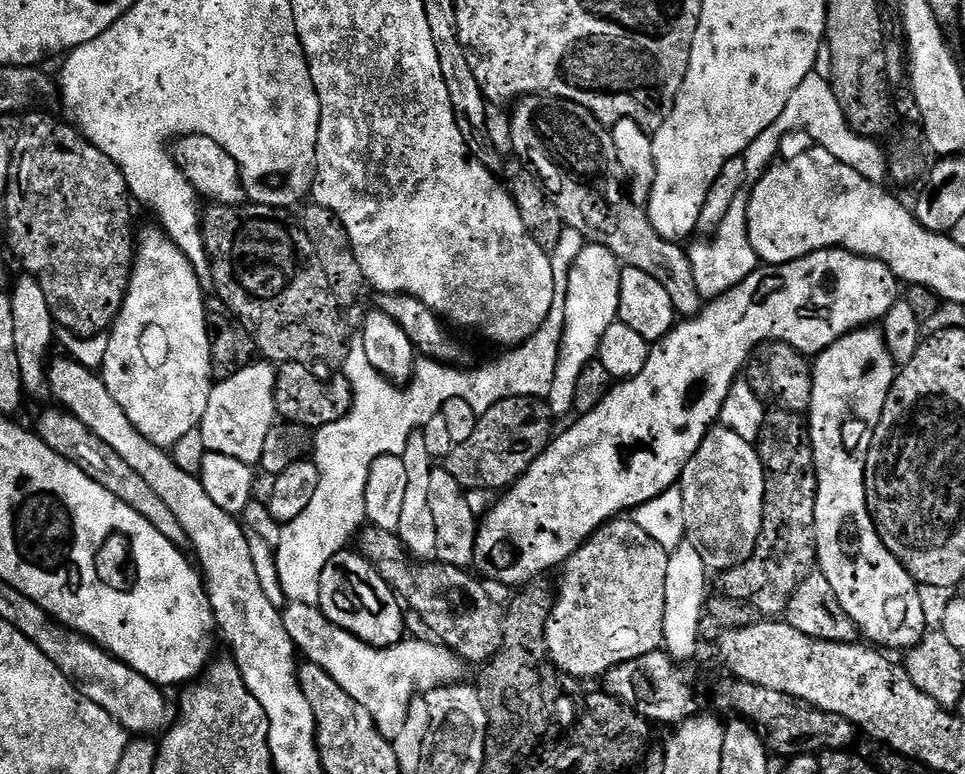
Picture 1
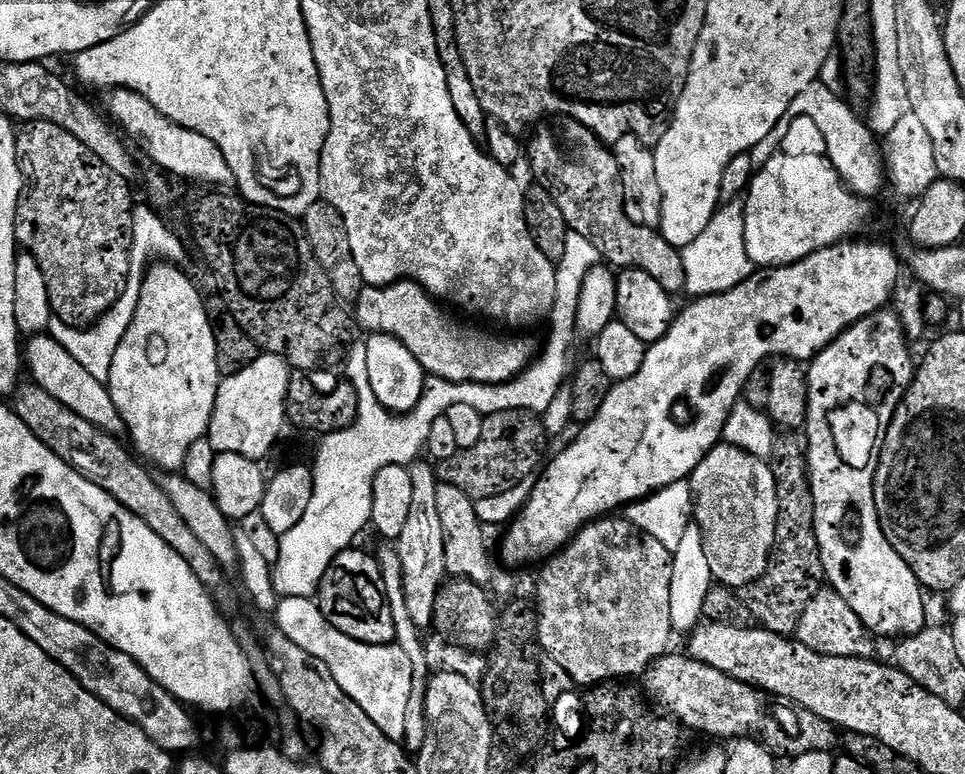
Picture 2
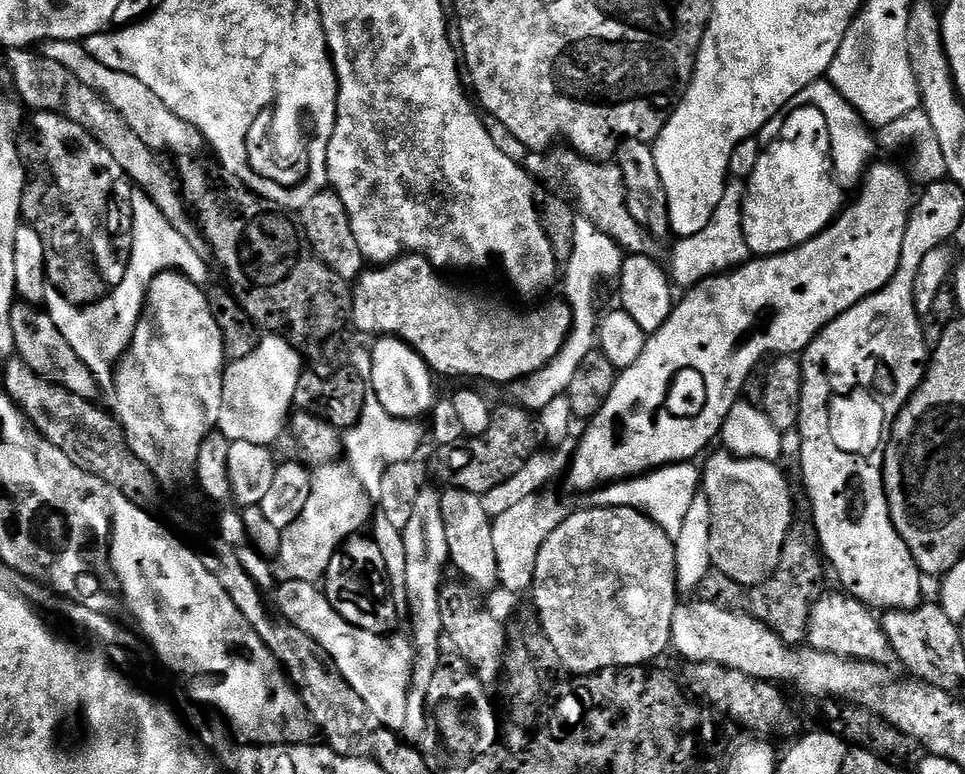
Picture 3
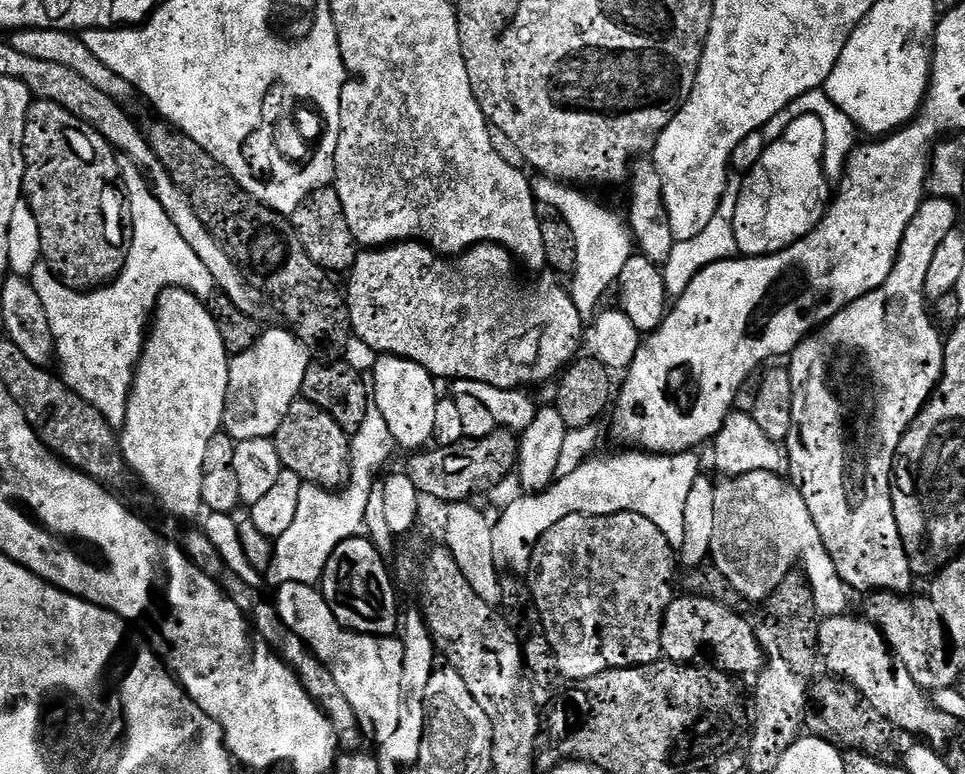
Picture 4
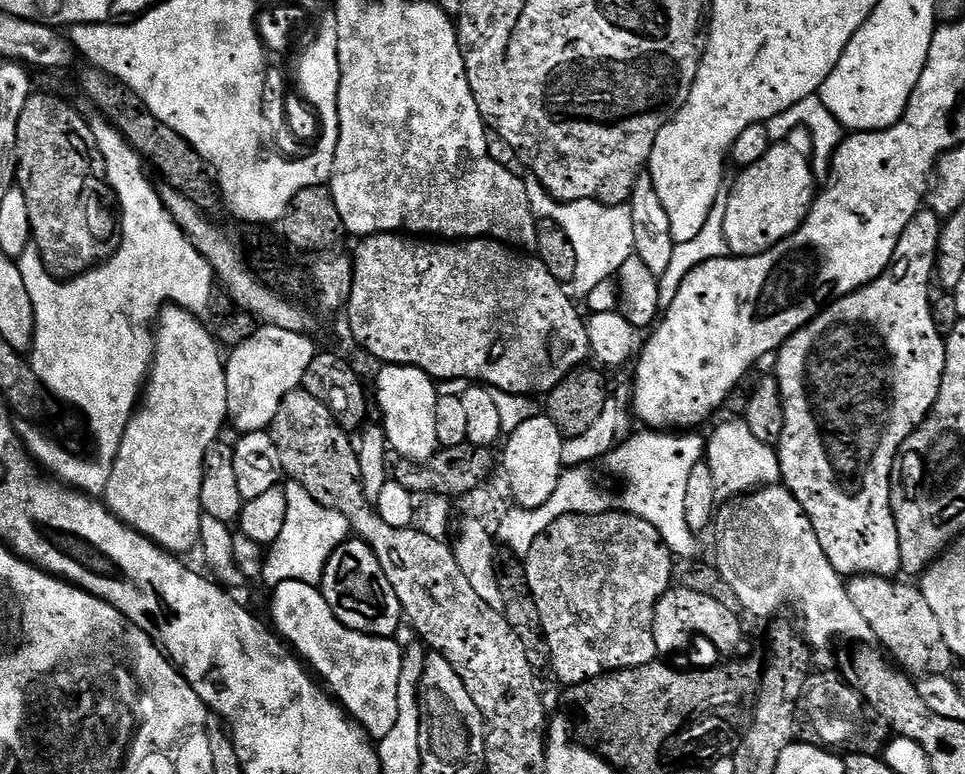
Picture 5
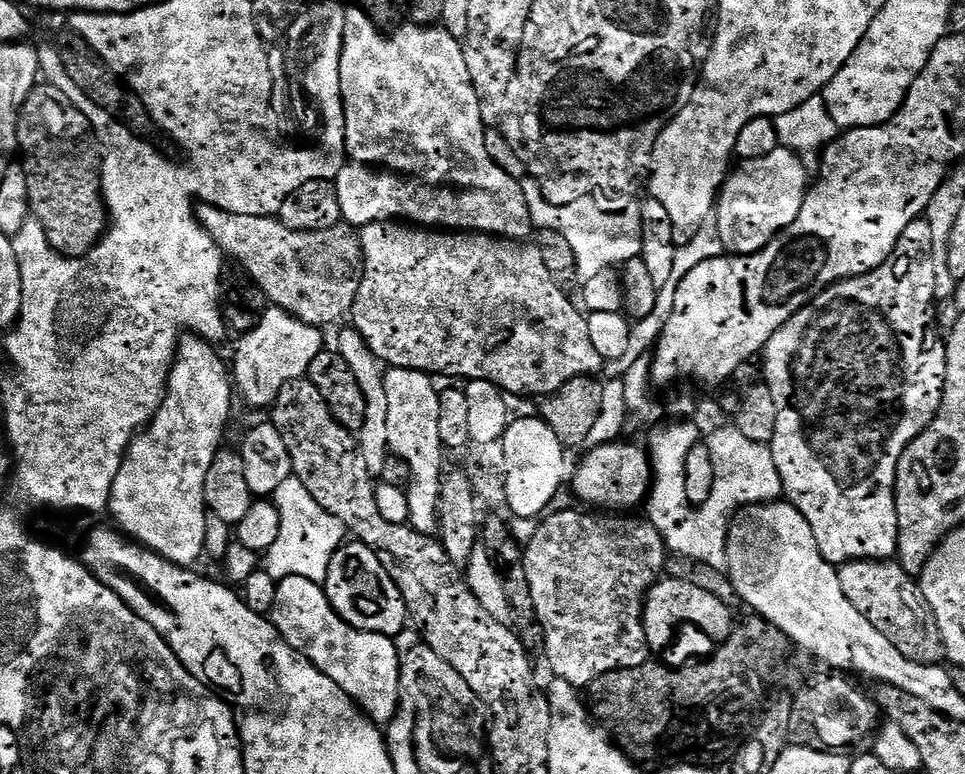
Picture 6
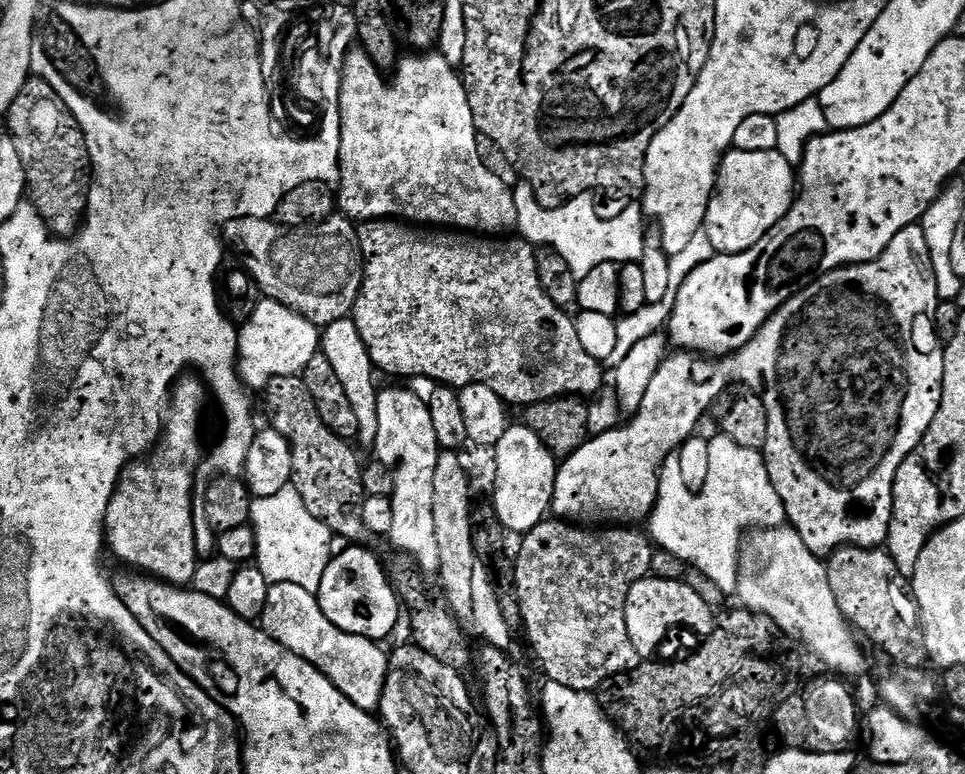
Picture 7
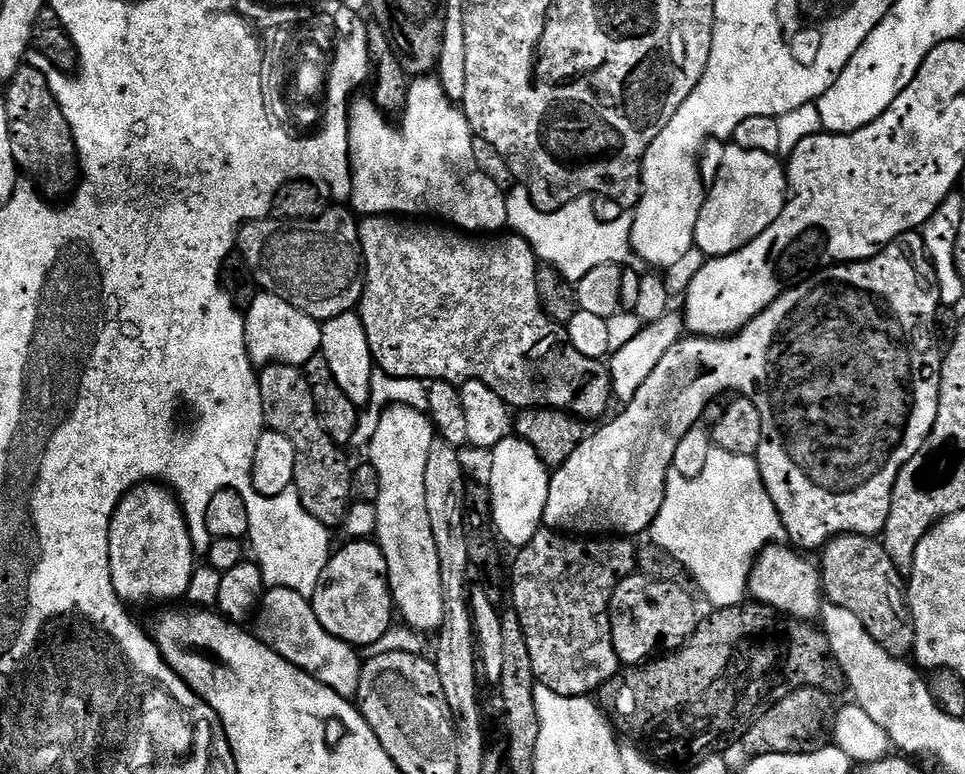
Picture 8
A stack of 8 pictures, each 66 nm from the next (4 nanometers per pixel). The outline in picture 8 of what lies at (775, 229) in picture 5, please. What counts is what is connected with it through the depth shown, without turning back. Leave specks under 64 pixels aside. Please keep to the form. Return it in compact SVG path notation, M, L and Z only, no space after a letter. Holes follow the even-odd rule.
M735 142L723 145L724 153L720 156L720 169L716 172L716 181L711 181L704 197L704 205L698 214L695 247L705 252L705 257L715 258L729 256L739 248L745 248L762 230L769 228L782 214L788 202L788 174L783 163L770 154L762 154L762 150L746 150Z

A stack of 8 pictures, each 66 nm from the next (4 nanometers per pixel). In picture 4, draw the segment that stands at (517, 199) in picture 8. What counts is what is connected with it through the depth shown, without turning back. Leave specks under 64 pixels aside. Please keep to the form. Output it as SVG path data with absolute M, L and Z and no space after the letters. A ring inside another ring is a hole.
M539 174L531 177L532 192L541 205L555 208L570 226L576 243L576 270L571 277L568 289L574 306L578 307L579 316L585 322L591 321L597 309L601 307L600 298L608 287L615 285L622 274L622 266L634 254L634 241L630 229L623 219L620 220L608 208L603 208L596 200L583 196L575 187L567 183L552 180Z

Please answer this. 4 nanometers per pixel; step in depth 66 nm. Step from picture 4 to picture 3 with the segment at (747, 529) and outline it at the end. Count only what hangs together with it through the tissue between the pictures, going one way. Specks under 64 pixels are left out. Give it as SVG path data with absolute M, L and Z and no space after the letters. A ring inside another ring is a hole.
M719 450L702 464L702 495L710 502L710 558L713 569L729 576L736 584L755 586L765 584L780 567L784 544L792 528L792 488L779 463L734 456Z

